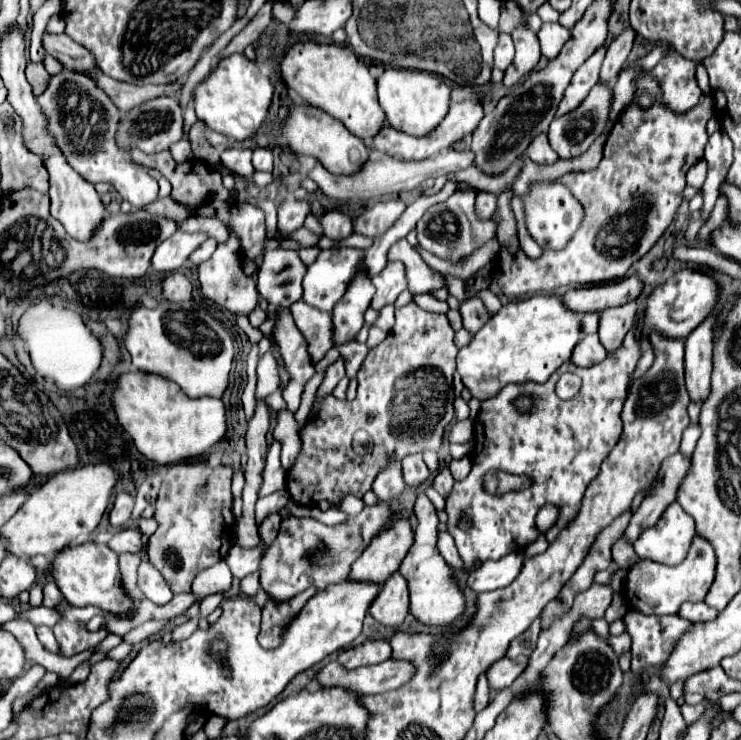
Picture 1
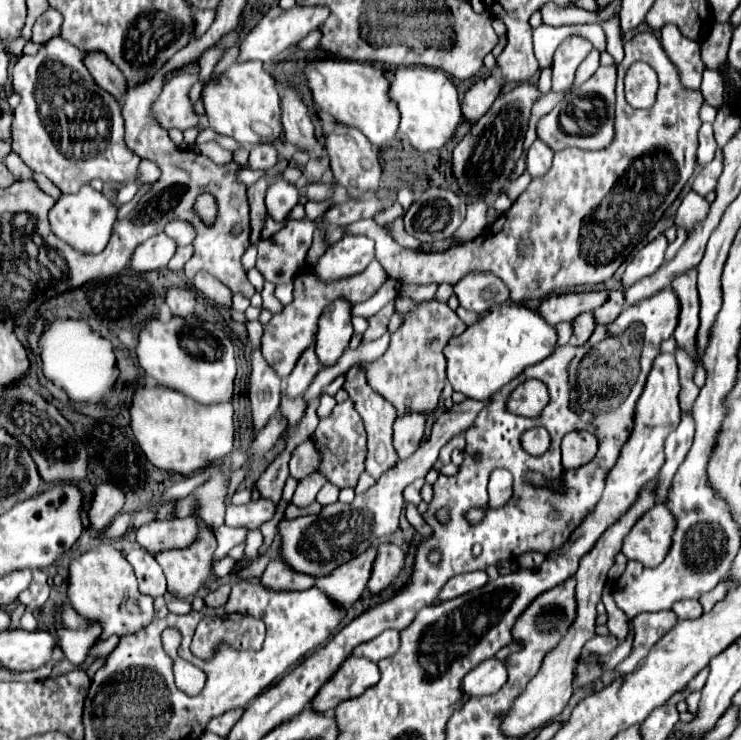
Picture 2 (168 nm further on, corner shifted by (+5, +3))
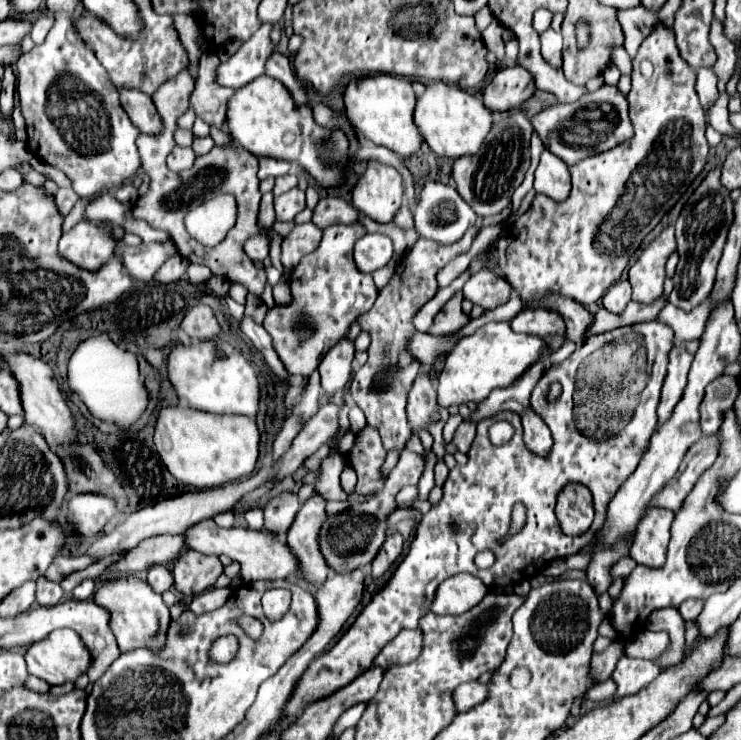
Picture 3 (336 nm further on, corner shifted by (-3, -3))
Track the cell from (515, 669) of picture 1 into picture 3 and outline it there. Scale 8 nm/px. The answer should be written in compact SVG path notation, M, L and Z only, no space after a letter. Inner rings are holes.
M470 682L470 684L458 686L456 692L452 694L452 700L454 700L454 706L458 712L466 712L466 710L474 708L478 702L482 702L484 696L486 696L486 684Z

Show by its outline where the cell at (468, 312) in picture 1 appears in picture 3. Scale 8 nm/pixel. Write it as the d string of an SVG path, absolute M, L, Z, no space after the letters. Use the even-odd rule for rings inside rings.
M480 270L470 276L470 280L464 284L464 298L470 302L482 306L484 310L494 310L506 298L510 296L510 284L504 278L498 278L498 274L490 270Z

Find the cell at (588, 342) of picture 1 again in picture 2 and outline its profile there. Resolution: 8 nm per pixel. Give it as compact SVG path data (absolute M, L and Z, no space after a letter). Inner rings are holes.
M584 312L582 316L576 316L572 320L572 324L574 324L574 334L570 338L570 344L572 346L584 346L596 328L594 316L590 312Z

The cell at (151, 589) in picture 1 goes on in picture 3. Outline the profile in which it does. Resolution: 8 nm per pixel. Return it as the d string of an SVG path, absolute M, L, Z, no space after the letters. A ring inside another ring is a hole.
M154 566L154 570L150 570L150 574L148 574L148 584L152 586L154 592L162 594L164 590L172 588L174 580L172 580L172 574L166 566Z

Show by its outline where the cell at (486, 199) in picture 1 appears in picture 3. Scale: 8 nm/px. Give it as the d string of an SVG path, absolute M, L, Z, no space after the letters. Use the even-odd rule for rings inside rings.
M466 232L462 240L450 246L444 246L420 236L418 242L402 256L400 264L394 270L394 276L380 290L374 306L366 314L358 316L360 328L370 334L372 342L366 350L368 352L366 364L354 374L350 382L350 392L356 404L360 406L360 410L364 412L368 424L378 430L386 450L392 450L392 448L402 450L406 444L406 438L410 438L412 434L406 420L406 398L420 370L420 362L406 350L406 342L416 332L412 318L438 292L438 284L436 284L438 270L444 268L454 256L466 252L474 236L476 232Z

